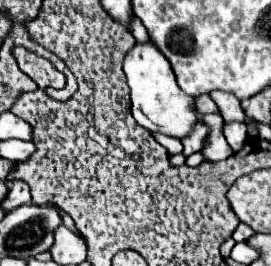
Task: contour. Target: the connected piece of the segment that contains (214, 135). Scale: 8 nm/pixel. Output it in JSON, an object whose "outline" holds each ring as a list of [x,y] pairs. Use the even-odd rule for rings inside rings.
{"outline":[[[207,114],[207,116],[203,116],[203,122],[209,126],[207,144],[201,150],[203,158],[211,160],[211,162],[219,162],[219,160],[229,158],[233,154],[233,150],[223,135],[224,120],[221,118],[221,114]]]}

